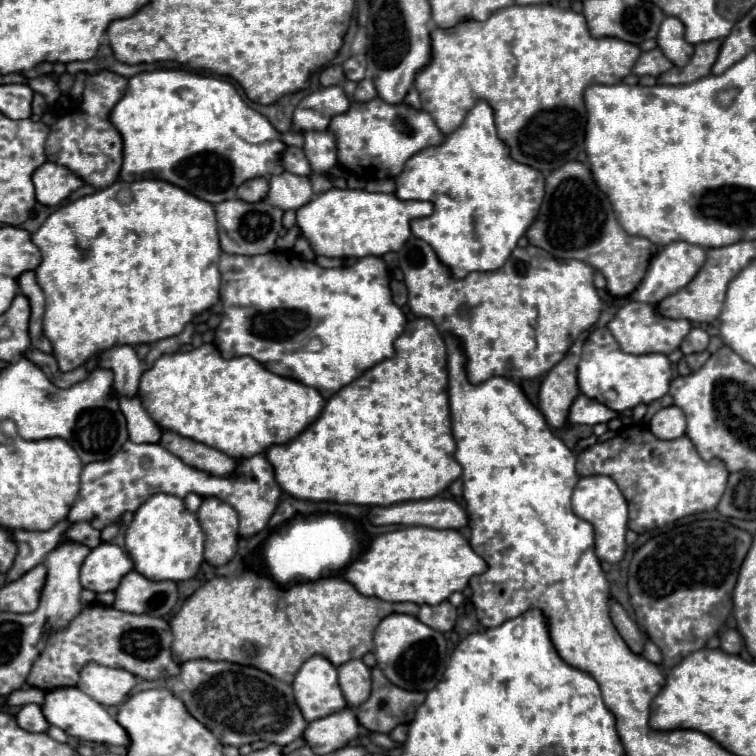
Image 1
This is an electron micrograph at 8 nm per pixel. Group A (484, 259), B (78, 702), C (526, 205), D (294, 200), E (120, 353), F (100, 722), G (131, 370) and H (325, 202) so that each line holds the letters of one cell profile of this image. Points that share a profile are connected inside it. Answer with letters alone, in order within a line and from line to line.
A C
B F
D
E G
H

